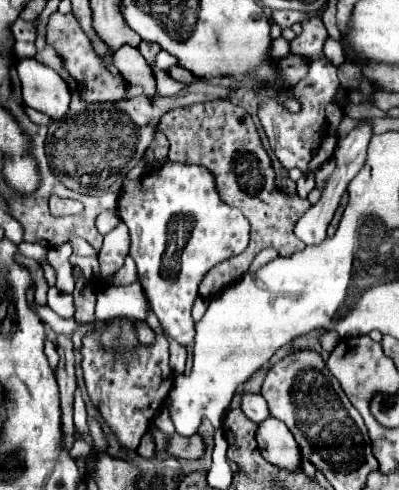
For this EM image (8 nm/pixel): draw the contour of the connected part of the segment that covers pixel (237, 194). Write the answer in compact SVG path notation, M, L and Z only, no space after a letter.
M223 98L195 106L183 106L159 118L157 132L163 132L167 136L171 144L171 160L205 166L215 178L215 188L221 200L229 206L239 208L251 224L251 240L247 250L237 256L231 256L229 260L217 264L207 272L199 286L201 298L217 298L227 286L239 282L239 278L253 262L255 254L263 248L275 248L281 258L289 258L291 254L297 254L305 248L305 244L295 238L293 228L309 208L309 200L299 196L287 196L275 188L275 172L271 166L271 158L265 152L257 128L247 110Z

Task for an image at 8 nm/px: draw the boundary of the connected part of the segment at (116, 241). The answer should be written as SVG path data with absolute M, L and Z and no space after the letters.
M119 222L109 234L105 234L103 248L99 252L99 264L103 276L119 270L127 254L129 254L129 234L127 234L127 226Z

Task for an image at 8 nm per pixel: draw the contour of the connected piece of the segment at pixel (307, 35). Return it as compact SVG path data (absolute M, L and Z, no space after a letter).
M309 18L301 22L303 32L291 42L293 54L303 54L309 60L309 74L295 84L291 90L295 98L301 102L301 112L291 114L281 104L279 98L275 102L267 102L259 106L259 118L261 126L265 128L265 134L269 138L273 154L279 158L285 170L317 170L323 162L327 162L333 156L333 150L337 146L337 126L341 122L343 110L335 104L335 92L339 88L337 80L337 68L325 58L323 44L327 40L327 30L321 22L321 18Z

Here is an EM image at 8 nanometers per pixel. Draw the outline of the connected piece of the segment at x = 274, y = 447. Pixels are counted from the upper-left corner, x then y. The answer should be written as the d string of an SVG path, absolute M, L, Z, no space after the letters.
M265 418L263 422L259 422L255 438L265 460L289 470L299 466L299 446L289 428L277 418Z

